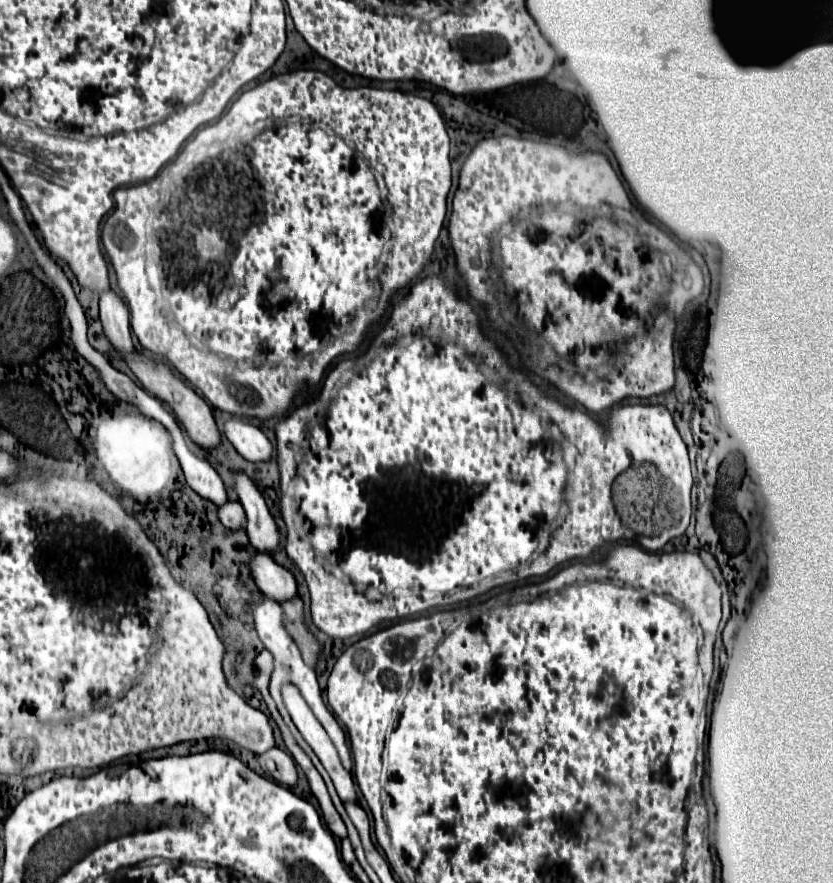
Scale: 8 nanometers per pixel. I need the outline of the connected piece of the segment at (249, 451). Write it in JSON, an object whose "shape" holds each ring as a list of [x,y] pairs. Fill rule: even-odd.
{"shape":[[[231,418],[225,424],[225,436],[245,460],[249,462],[269,462],[271,460],[273,446],[257,426],[247,424],[241,418]]]}

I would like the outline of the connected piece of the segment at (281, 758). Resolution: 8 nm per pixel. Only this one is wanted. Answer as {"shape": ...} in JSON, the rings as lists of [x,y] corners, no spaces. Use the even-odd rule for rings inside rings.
{"shape":[[[271,748],[259,756],[259,764],[261,764],[263,772],[269,778],[273,778],[275,782],[289,786],[289,788],[293,788],[297,784],[297,778],[299,778],[297,766],[295,766],[295,760],[287,752],[283,752],[279,748]]]}

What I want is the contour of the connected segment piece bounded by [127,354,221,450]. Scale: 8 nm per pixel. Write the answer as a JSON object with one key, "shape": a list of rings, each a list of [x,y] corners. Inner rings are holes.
{"shape":[[[137,354],[137,358],[129,358],[127,360],[129,368],[133,370],[133,374],[137,376],[137,380],[141,382],[141,386],[145,390],[149,390],[153,396],[157,396],[161,402],[169,404],[171,410],[175,412],[179,424],[185,428],[185,432],[189,434],[189,438],[203,450],[211,450],[211,448],[217,448],[221,444],[221,434],[217,430],[217,424],[213,422],[213,414],[211,414],[211,408],[207,406],[207,402],[197,396],[189,386],[185,386],[185,382],[177,376],[173,376],[173,372],[163,366],[163,364],[155,364],[153,358],[145,358],[141,354]]]}

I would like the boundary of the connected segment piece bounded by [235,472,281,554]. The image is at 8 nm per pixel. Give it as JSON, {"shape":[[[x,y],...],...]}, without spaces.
{"shape":[[[237,472],[235,488],[239,494],[239,502],[243,504],[245,514],[249,518],[245,530],[247,530],[251,546],[257,548],[257,552],[269,552],[269,554],[277,552],[281,536],[273,516],[269,514],[265,506],[263,496],[259,494],[259,490],[255,488],[255,484],[245,472]]]}

